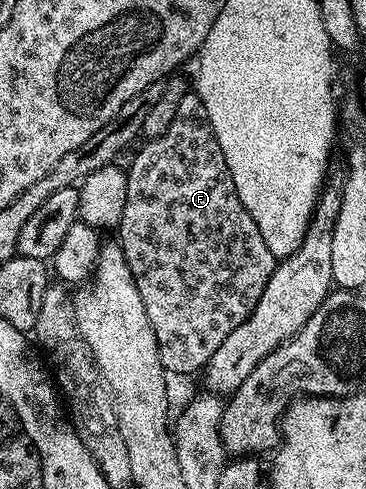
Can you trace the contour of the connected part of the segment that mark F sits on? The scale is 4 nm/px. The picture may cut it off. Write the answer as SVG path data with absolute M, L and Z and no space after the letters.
M189 91L182 103L178 103L178 111L174 111L174 119L170 127L161 137L154 137L143 142L145 145L136 153L132 166L127 166L128 186L126 187L126 211L122 211L122 219L118 226L118 243L130 263L130 271L134 275L134 283L138 283L138 295L142 295L142 303L146 307L146 315L150 319L150 327L154 327L154 335L158 339L158 355L162 359L162 367L169 374L196 373L207 366L210 355L218 351L220 344L226 340L226 335L238 327L254 311L270 275L276 270L278 259L266 247L266 239L262 239L262 231L258 231L258 223L242 207L242 199L238 199L238 191L234 187L234 179L230 175L230 167L226 167L226 155L222 155L222 147L218 147L218 139L210 127L210 119L206 115L206 107L195 91Z

